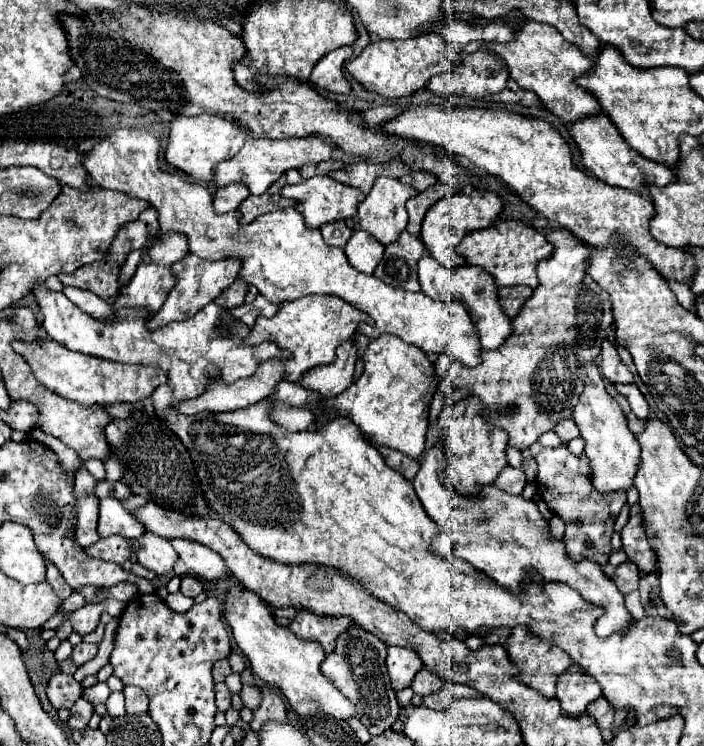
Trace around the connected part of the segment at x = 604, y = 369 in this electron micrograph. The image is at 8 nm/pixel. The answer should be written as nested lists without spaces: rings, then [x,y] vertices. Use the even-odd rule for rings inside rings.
[[[603,340],[601,344],[601,374],[611,380],[611,384],[617,384],[617,382],[627,382],[627,384],[635,384],[635,378],[633,374],[629,372],[629,368],[621,362],[615,346],[609,342],[609,340]]]

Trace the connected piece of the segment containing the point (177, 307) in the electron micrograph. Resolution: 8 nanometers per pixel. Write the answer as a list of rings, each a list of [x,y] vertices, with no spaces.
[[[193,254],[185,256],[181,262],[173,264],[177,284],[169,292],[169,298],[167,298],[165,306],[157,314],[151,316],[151,320],[147,322],[147,328],[161,328],[163,324],[171,324],[175,320],[187,320],[187,318],[195,316],[195,312],[199,312],[203,306],[213,302],[225,288],[229,288],[237,280],[239,270],[241,270],[239,260],[225,258],[225,260],[217,260],[217,262],[207,262],[207,260],[199,260]]]

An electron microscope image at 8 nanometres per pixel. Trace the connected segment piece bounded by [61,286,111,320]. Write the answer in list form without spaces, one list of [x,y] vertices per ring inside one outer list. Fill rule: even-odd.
[[[65,286],[61,292],[75,306],[79,306],[83,312],[95,316],[97,320],[103,320],[103,316],[111,316],[111,304],[107,300],[101,300],[93,292],[87,292],[87,290],[81,290],[81,288],[73,288],[73,286]]]

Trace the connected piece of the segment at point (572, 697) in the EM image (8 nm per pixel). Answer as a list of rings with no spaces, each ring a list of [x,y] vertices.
[[[579,668],[567,670],[557,682],[557,698],[561,702],[561,708],[571,716],[583,714],[587,706],[599,696],[599,684],[595,684],[595,680],[591,680],[591,676],[587,676]]]

